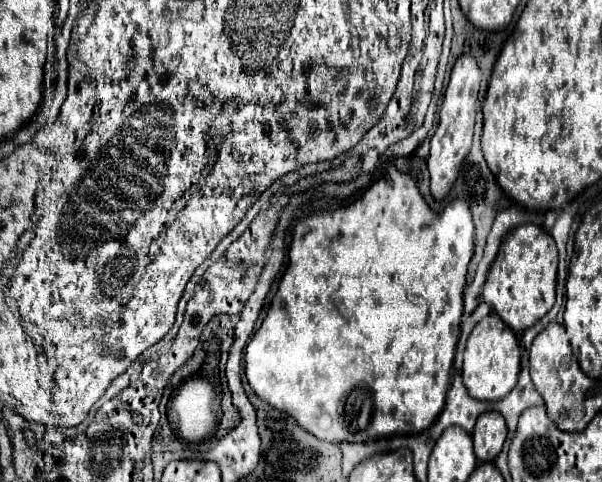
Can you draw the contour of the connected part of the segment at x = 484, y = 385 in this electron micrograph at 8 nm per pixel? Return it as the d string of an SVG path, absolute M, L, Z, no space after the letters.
M489 313L487 317L483 317L471 331L465 347L463 383L469 395L479 401L497 401L505 397L517 385L519 361L521 349L515 333L501 321L501 317L497 317L497 313Z

